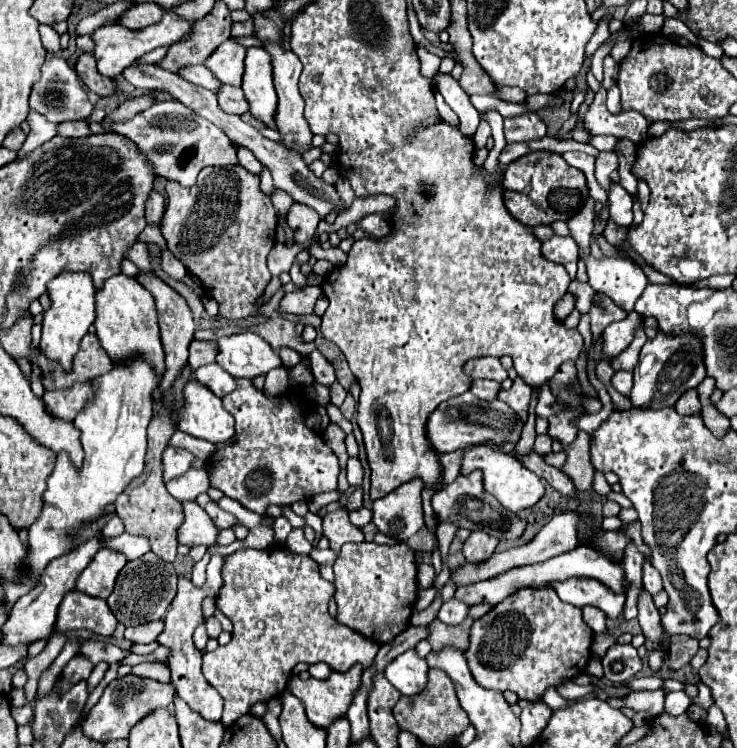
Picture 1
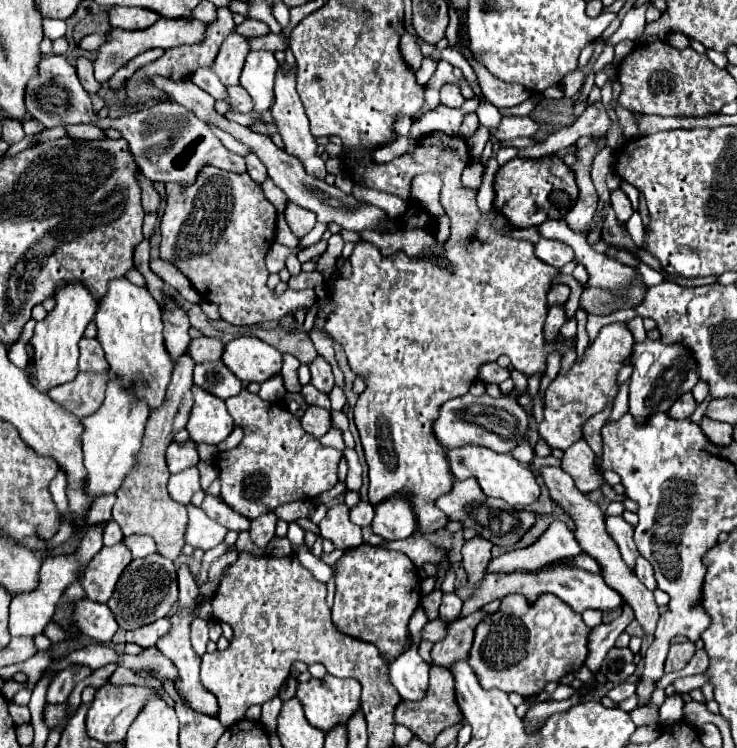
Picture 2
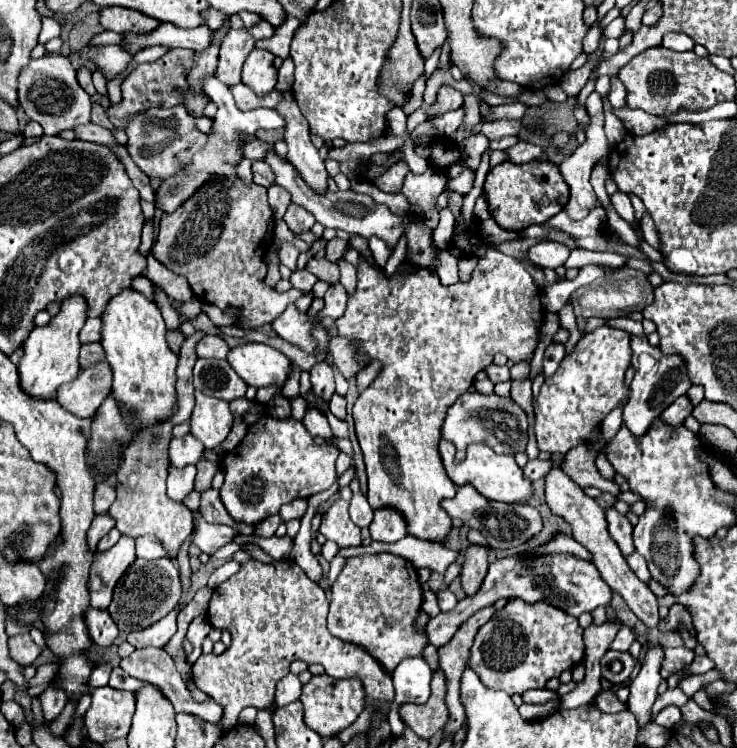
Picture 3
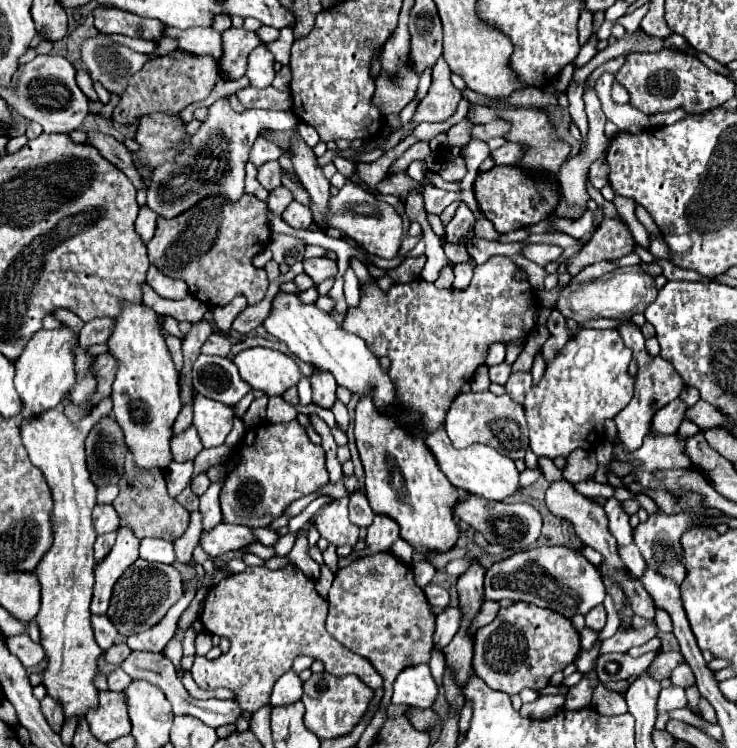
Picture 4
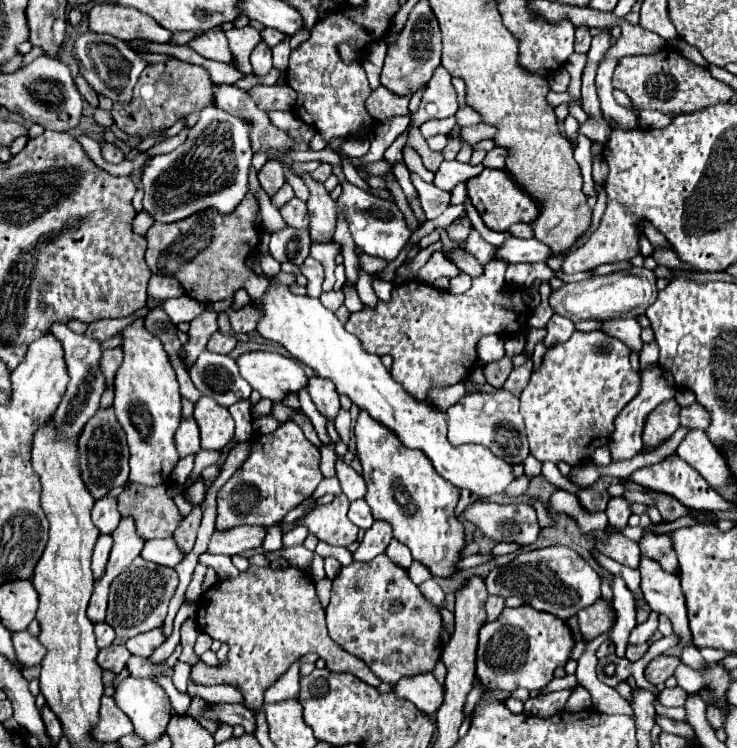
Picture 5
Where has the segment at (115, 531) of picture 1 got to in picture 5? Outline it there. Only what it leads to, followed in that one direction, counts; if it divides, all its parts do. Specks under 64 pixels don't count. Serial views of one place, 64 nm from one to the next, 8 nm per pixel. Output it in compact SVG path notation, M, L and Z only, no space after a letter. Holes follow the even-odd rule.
M100 536L96 546L94 546L94 554L92 554L92 574L94 580L100 580L106 572L106 562L110 556L110 548L112 548L112 536Z

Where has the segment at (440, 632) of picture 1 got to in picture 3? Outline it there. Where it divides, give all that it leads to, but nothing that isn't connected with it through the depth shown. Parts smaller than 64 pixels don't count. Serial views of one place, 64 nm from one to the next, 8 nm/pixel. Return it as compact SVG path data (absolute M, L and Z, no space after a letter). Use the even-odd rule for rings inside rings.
M486 606L482 610L478 610L474 616L470 616L456 632L456 636L452 638L452 642L446 644L446 648L438 648L440 654L440 668L444 672L446 678L446 706L450 712L450 720L448 720L448 732L454 732L464 724L466 720L466 712L464 712L464 704L460 702L460 678L462 672L466 668L468 656L470 656L470 646L472 640L478 632L480 626L484 626L492 616L494 616L494 606Z

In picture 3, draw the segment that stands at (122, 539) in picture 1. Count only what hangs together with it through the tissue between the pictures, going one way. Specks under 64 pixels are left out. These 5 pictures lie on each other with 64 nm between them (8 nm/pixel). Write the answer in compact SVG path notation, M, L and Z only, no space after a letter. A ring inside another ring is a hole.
M142 536L136 540L136 556L146 558L146 560L170 558L168 550L162 546L160 540L154 540L154 536Z

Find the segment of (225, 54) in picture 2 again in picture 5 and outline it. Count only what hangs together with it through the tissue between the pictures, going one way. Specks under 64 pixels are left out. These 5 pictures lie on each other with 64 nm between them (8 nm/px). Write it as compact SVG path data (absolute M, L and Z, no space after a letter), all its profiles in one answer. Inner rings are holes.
M252 26L246 28L232 28L226 32L226 38L230 42L230 50L236 56L236 60L240 60L240 64L236 66L238 70L242 70L244 74L254 74L252 64L250 64L250 52L252 48L262 40L260 32L254 30Z

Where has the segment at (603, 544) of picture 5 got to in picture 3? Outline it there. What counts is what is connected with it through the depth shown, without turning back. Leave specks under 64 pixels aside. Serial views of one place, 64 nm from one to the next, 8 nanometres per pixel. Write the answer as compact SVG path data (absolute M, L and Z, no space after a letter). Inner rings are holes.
M632 552L630 556L626 556L626 562L628 566L632 568L632 572L642 580L642 582L648 582L652 576L648 572L648 566L646 566L646 560L638 554L638 552Z

